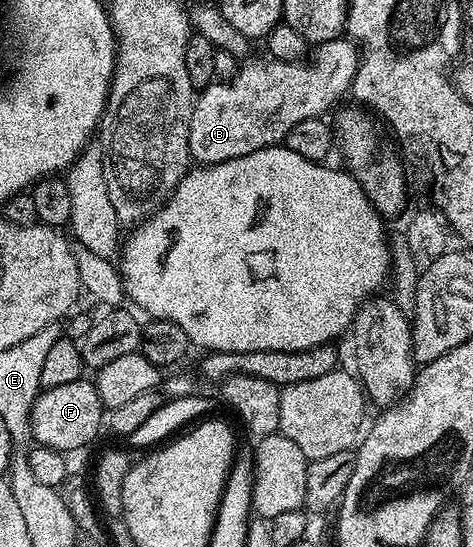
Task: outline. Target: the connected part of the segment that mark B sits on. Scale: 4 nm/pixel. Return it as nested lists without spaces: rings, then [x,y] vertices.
[[[340,37],[333,41],[325,41],[324,43],[318,44],[318,46],[310,52],[309,61],[287,63],[284,60],[263,57],[263,59],[257,60],[256,63],[251,63],[252,61],[244,62],[242,66],[238,68],[236,74],[226,81],[212,81],[209,86],[202,88],[202,90],[198,92],[195,100],[195,108],[193,109],[193,121],[189,121],[189,149],[191,150],[192,160],[199,165],[224,163],[225,161],[233,161],[233,157],[245,157],[249,153],[257,153],[257,149],[280,146],[293,129],[293,125],[301,125],[301,121],[309,121],[310,119],[318,119],[326,116],[328,114],[326,111],[329,110],[343,94],[346,96],[348,92],[350,92],[351,83],[355,80],[355,74],[359,68],[360,54],[360,48],[356,46],[350,38]]]

